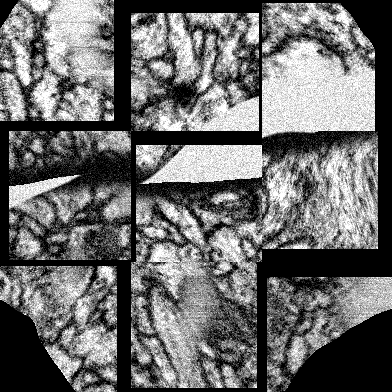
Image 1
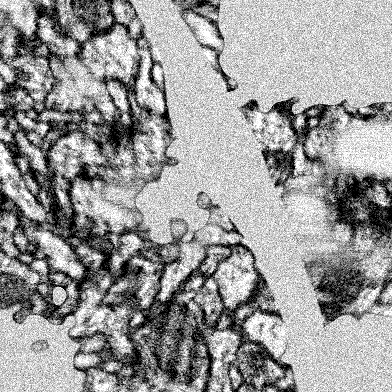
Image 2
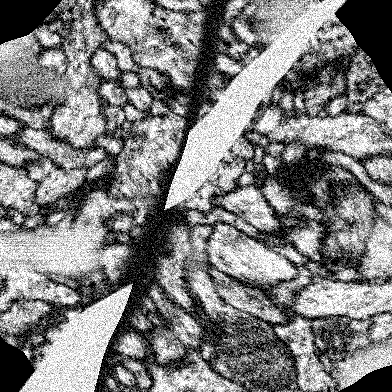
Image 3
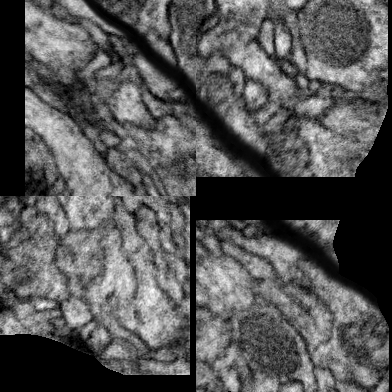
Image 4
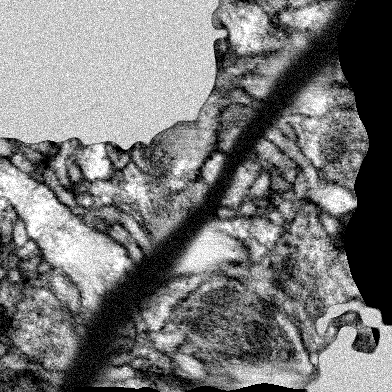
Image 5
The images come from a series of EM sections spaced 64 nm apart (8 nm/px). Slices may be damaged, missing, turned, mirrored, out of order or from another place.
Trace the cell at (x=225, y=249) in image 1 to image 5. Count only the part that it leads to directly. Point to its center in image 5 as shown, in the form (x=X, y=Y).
(x=92, y=156)

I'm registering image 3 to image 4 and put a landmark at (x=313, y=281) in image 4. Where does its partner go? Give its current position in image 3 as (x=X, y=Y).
(x=22, y=176)

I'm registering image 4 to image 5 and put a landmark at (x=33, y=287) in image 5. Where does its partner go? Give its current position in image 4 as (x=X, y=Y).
(x=29, y=215)

